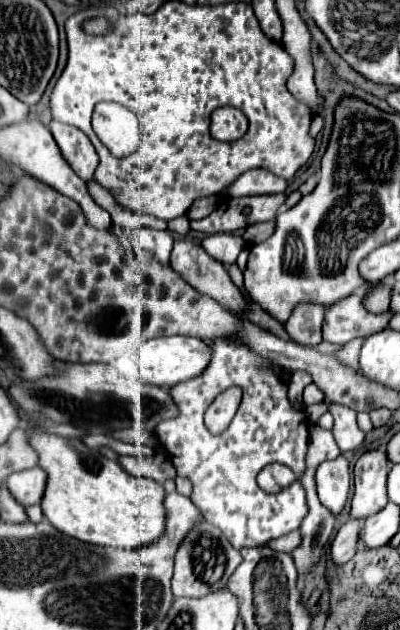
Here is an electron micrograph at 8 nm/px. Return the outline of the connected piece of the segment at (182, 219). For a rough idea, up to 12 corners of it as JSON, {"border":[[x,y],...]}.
{"border":[[188,216],[168,220],[168,230],[188,234]]}

